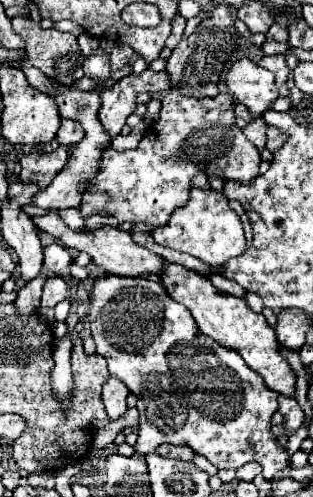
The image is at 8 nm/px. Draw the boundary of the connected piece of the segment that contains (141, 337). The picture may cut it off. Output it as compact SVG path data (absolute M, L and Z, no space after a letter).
M103 276L95 280L89 298L87 316L97 354L107 358L109 372L137 396L139 438L135 452L149 454L165 442L189 446L195 454L205 456L219 470L237 470L247 462L259 462L267 480L273 480L275 474L291 462L285 448L281 448L271 434L271 416L277 410L279 394L273 392L235 350L201 336L193 316L189 316L189 310L177 304L157 282L147 278Z

